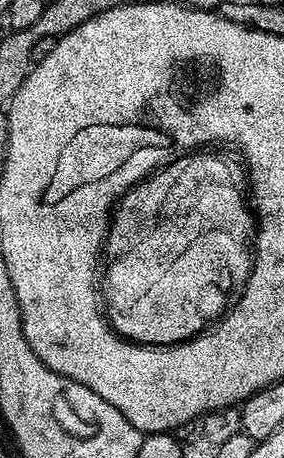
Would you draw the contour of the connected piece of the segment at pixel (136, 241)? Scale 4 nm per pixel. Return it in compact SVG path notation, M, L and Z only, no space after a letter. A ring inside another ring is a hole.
M188 151L157 168L151 176L140 184L133 185L120 198L110 218L108 235L102 250L102 301L112 328L129 341L153 347L191 341L193 337L205 332L229 308L234 294L243 290L248 283L248 276L252 273L254 264L254 209L250 204L250 182L245 166L239 160L231 161L228 157L219 157L216 153L208 152L212 151Z

